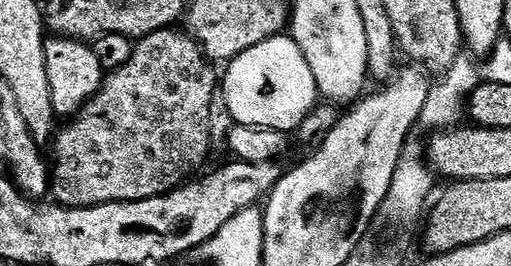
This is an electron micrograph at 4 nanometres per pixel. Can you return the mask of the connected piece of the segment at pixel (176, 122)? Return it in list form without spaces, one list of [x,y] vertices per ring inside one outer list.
[[[175,27],[163,28],[157,32],[151,32],[149,36],[139,37],[135,41],[136,49],[128,56],[128,61],[121,68],[116,68],[107,73],[104,85],[92,101],[77,112],[74,119],[59,129],[54,136],[56,144],[56,165],[50,168],[50,196],[55,203],[64,205],[65,208],[96,207],[106,203],[130,203],[140,199],[150,199],[155,196],[167,196],[185,182],[191,181],[208,160],[208,151],[212,148],[212,119],[214,113],[212,104],[218,98],[218,72],[214,69],[213,61],[204,54],[204,49],[188,35],[187,31],[176,32]]]

